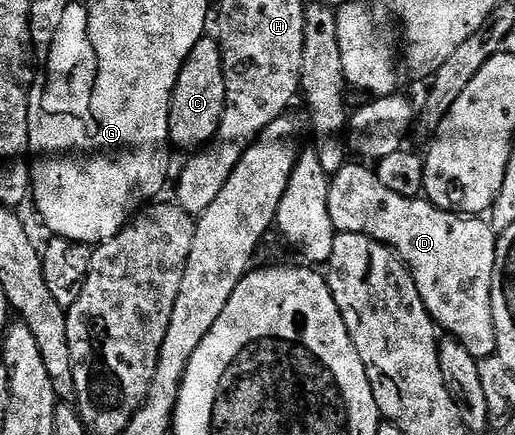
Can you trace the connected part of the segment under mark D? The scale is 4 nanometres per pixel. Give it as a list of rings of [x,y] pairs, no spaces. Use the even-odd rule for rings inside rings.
[[[349,164],[343,166],[337,174],[331,177],[331,186],[329,188],[329,212],[333,221],[333,226],[337,232],[342,234],[361,234],[362,236],[370,236],[374,240],[381,242],[383,246],[389,246],[391,250],[396,252],[401,262],[412,272],[412,278],[416,281],[418,292],[422,296],[422,304],[426,304],[426,312],[431,316],[433,322],[445,335],[451,336],[459,340],[462,348],[466,348],[466,352],[470,352],[470,356],[476,359],[485,358],[496,353],[496,329],[494,328],[494,312],[492,311],[491,292],[492,292],[492,270],[495,268],[496,258],[496,241],[497,231],[493,230],[491,225],[483,217],[465,216],[462,214],[454,214],[451,210],[443,210],[438,208],[427,198],[421,196],[419,198],[407,198],[406,196],[398,196],[398,192],[390,192],[390,188],[382,188],[382,180],[378,180],[375,169],[364,166],[355,166]]]

